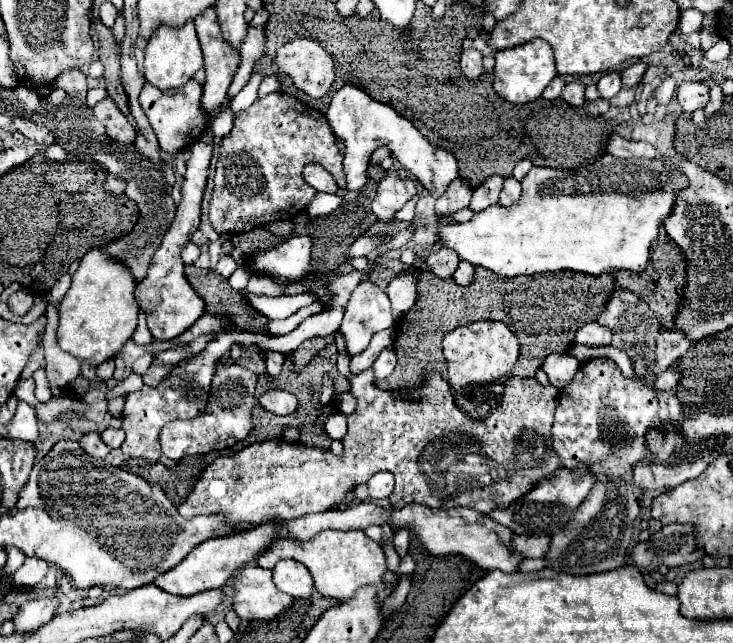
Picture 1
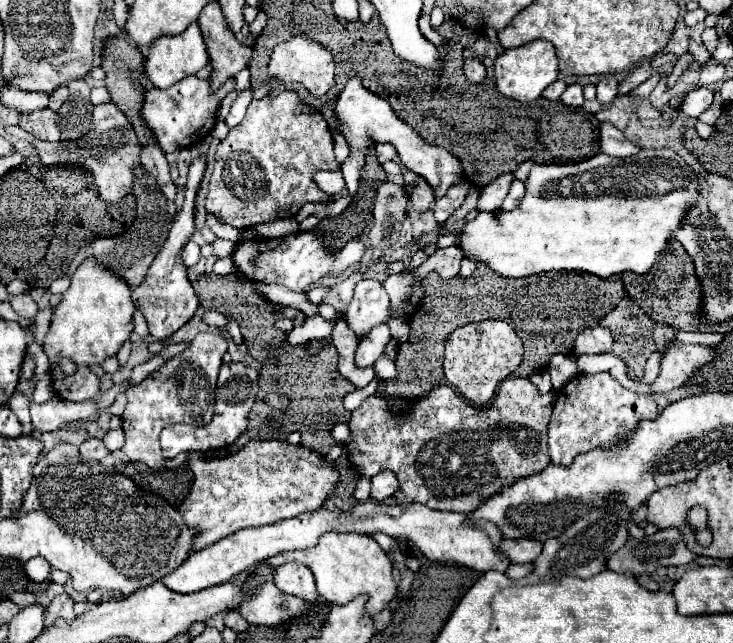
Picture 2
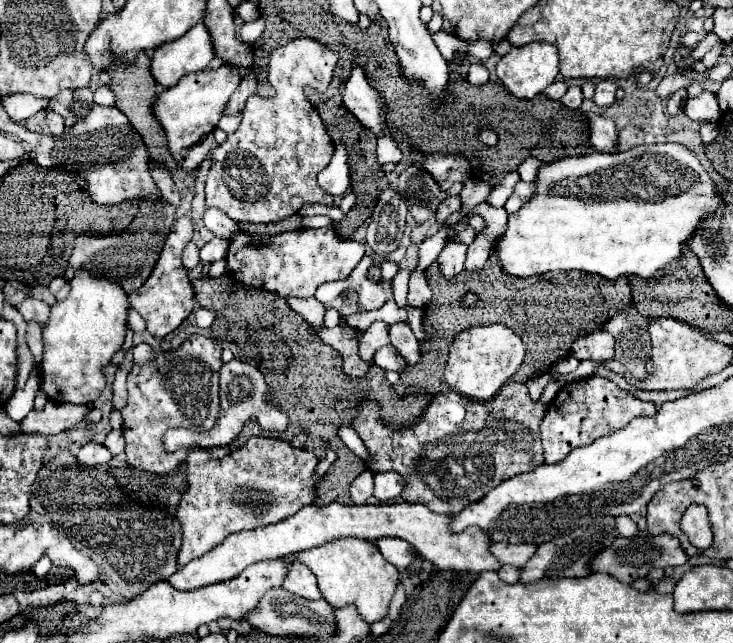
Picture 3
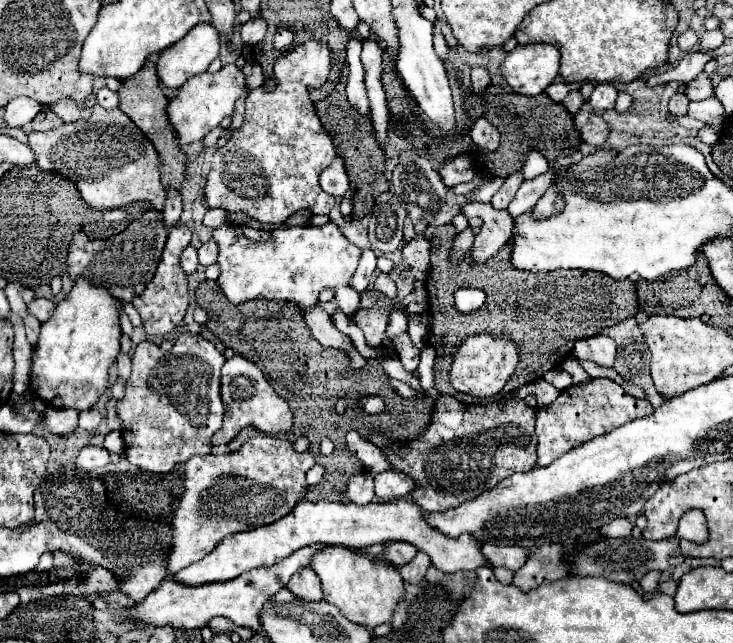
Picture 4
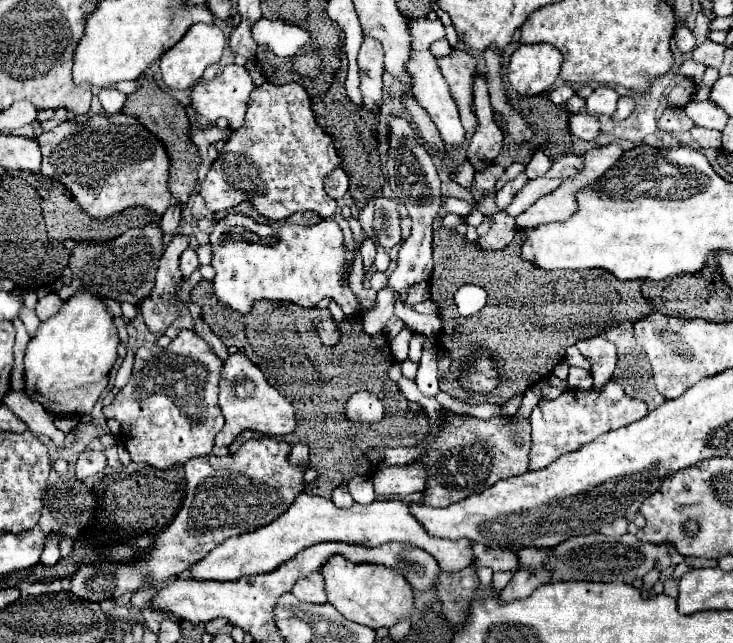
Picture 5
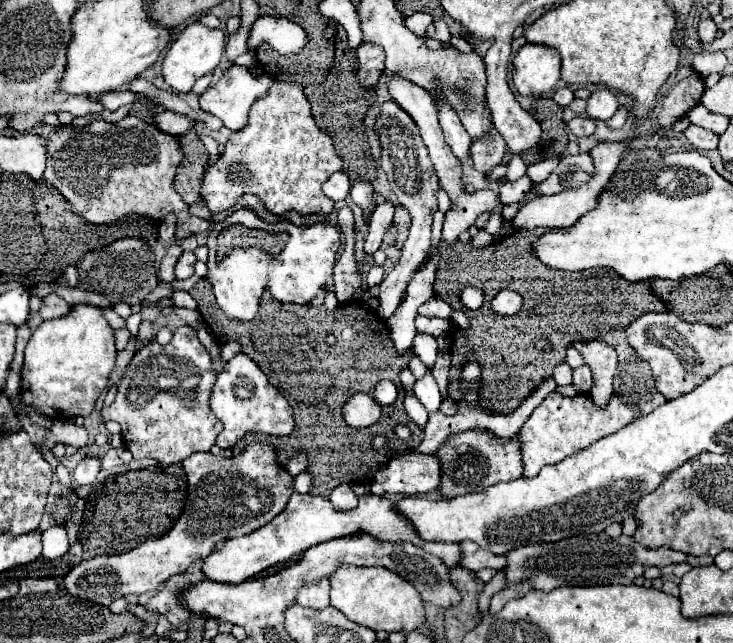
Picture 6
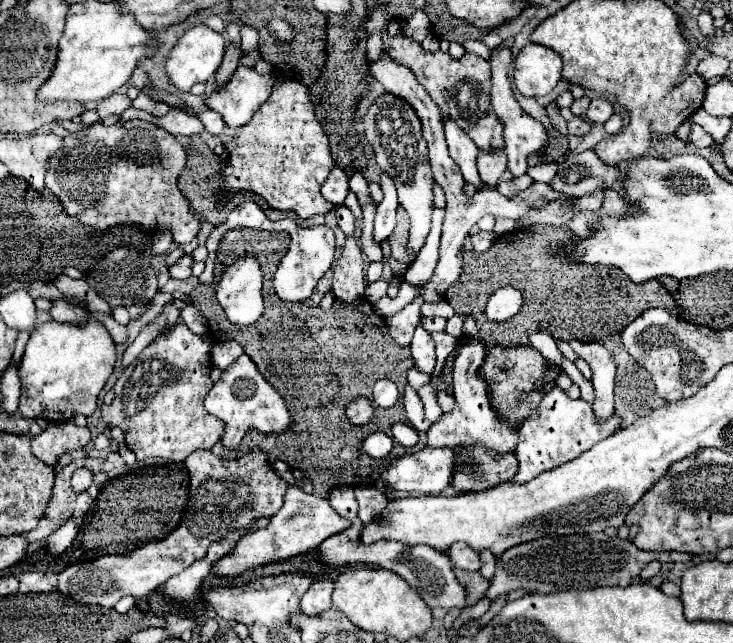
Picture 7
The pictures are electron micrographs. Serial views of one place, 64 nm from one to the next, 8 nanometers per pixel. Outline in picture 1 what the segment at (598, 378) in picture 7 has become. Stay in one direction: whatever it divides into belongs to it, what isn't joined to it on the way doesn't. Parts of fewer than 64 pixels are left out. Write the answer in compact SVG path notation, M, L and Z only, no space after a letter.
M590 322L586 326L582 326L576 332L576 342L590 346L590 348L598 348L598 346L610 346L612 342L612 332L606 326L600 326L598 322Z

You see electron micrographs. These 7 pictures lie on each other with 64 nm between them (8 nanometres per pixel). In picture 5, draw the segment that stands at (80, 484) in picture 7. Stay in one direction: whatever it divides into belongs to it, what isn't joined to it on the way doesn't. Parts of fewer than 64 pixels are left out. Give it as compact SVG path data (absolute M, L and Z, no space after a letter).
M86 450L86 452L80 454L80 458L76 462L76 478L86 480L90 476L96 476L104 468L106 468L106 456L102 452Z

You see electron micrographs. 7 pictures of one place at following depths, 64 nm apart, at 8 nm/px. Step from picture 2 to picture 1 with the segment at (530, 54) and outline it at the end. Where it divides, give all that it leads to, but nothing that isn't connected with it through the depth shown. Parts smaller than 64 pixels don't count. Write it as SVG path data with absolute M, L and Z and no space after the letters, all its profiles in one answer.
M530 40L526 44L514 46L510 50L498 50L496 52L496 66L494 66L494 90L504 96L508 102L524 104L532 102L542 96L544 88L552 82L556 76L556 64L554 64L554 52L552 46L546 40Z

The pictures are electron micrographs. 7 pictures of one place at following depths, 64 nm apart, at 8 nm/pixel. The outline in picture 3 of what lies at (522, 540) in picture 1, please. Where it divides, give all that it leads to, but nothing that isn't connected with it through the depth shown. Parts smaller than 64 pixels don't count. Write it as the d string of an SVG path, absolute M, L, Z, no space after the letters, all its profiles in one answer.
M492 544L490 552L500 560L500 564L510 564L516 568L524 568L524 564L530 560L530 556L536 552L536 546L532 544Z

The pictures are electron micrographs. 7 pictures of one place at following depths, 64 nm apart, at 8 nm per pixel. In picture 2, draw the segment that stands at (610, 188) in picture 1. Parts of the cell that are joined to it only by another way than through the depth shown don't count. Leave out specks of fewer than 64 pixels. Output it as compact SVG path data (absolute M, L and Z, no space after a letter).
M642 148L636 156L628 156L628 158L612 158L608 154L596 154L592 158L586 158L584 162L568 162L568 164L536 164L536 168L532 168L530 178L526 180L526 196L524 200L510 212L502 212L500 220L494 220L492 212L478 212L478 216L474 220L470 220L464 230L462 230L462 240L458 246L462 246L464 256L472 258L472 260L480 260L486 262L494 272L506 276L506 278L522 278L522 276L530 276L530 274L540 274L540 272L548 272L548 270L582 270L588 274L596 274L600 278L608 278L608 276L616 276L622 272L634 272L634 274L646 274L650 272L650 268L654 266L654 262L670 252L670 238L674 236L676 230L680 230L680 224L684 222L684 216L688 214L688 208L692 208L692 204L700 198L700 190L698 190L698 180L696 180L696 172L690 164L684 162L684 158L680 158L678 152L674 152L672 148Z

